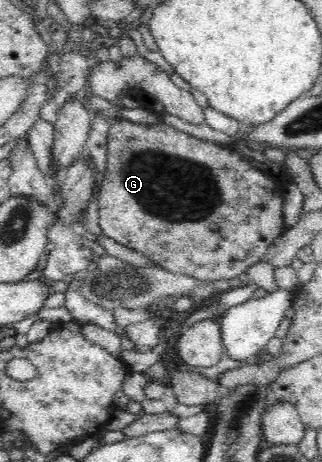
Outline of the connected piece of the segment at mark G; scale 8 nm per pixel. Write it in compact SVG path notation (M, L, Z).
M121 119L113 122L108 132L107 143L107 168L103 176L103 181L100 184L98 197L98 224L102 228L103 234L113 238L119 244L132 247L133 250L141 252L160 266L174 272L175 274L186 274L197 280L235 280L241 272L245 272L252 264L261 261L261 256L267 252L267 249L277 236L284 233L284 210L283 196L285 189L279 181L273 178L272 175L255 168L253 164L247 162L245 157L237 153L235 149L229 148L221 144L211 141L198 139L192 134L176 129L173 125L167 122L154 124L153 126L145 124L137 124L129 120Z

